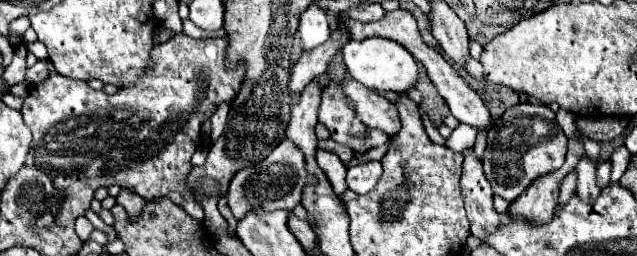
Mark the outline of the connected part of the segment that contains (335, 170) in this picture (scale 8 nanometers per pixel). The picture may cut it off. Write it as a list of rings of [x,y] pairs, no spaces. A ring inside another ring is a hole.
[[[318,149],[316,161],[318,161],[320,169],[328,175],[328,179],[330,179],[330,183],[332,183],[336,195],[342,197],[344,189],[348,189],[348,183],[346,183],[346,171],[348,171],[348,169],[342,165],[342,161],[338,159],[338,155]]]

